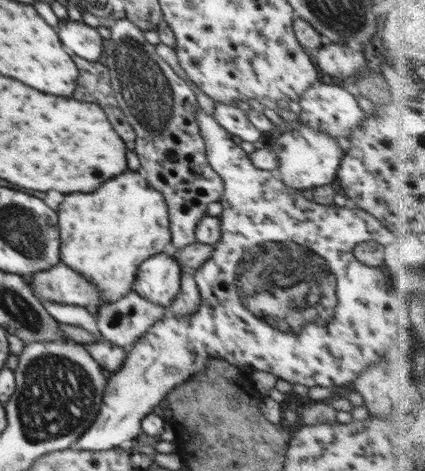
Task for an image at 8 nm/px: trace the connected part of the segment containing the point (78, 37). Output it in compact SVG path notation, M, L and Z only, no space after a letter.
M61 20L59 39L63 45L67 45L73 51L73 54L90 62L97 62L103 53L101 35L96 28L84 22Z

